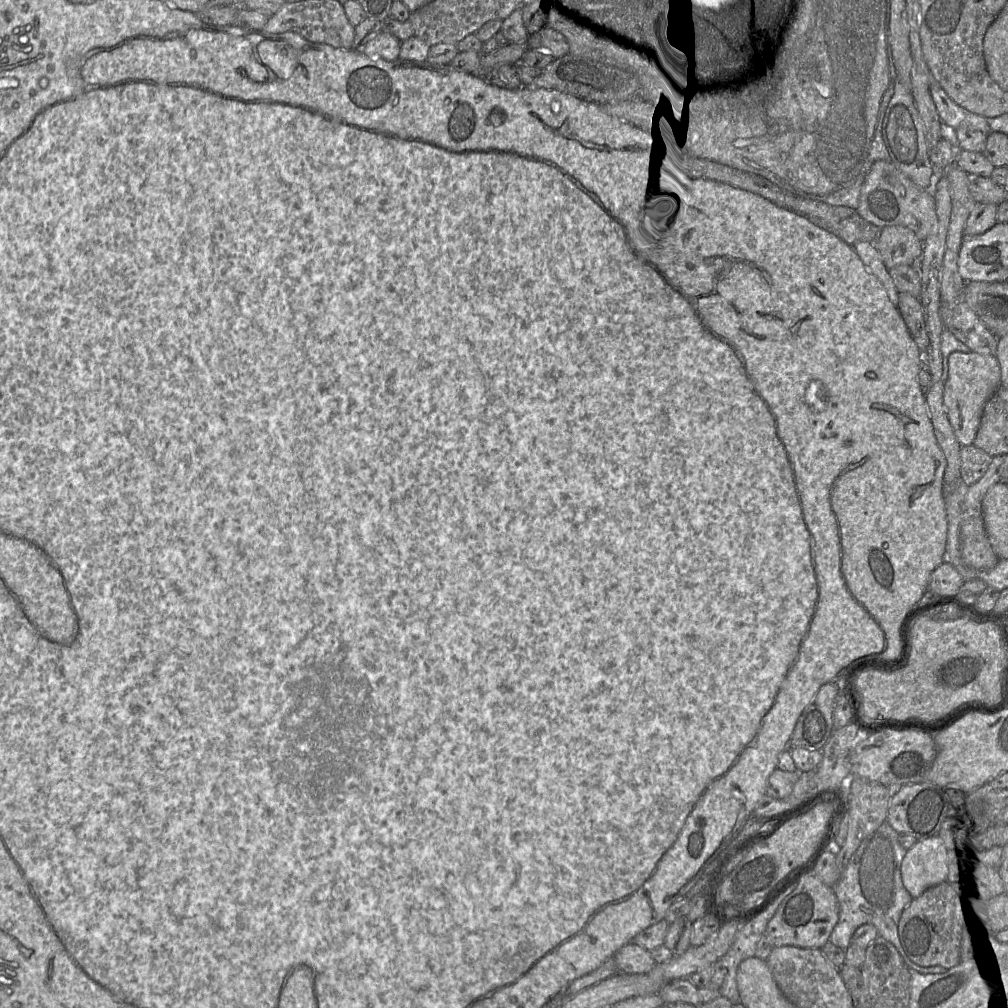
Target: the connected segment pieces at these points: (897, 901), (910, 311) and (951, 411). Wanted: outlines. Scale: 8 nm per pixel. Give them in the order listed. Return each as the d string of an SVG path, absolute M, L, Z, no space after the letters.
M885 821L861 843L833 885L839 903L839 919L829 941L839 948L847 949L859 926L873 924L878 936L892 943L902 958L908 958L898 935L898 924L903 911L914 899L902 882L901 863L907 850L898 839L899 833Z
M904 292L899 293L898 299L898 312L920 352L926 352L929 346L929 336L920 300Z
M969 351L951 353L948 364L948 376L943 387L943 404L957 441L961 446L969 446L973 444L979 429L987 400L1001 386L999 363L993 355Z

